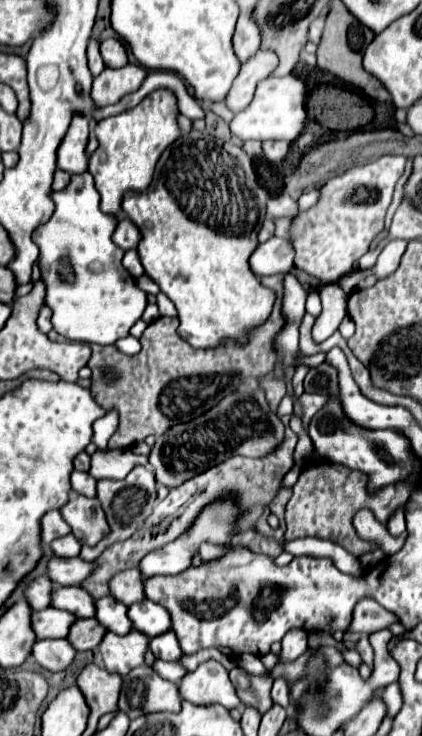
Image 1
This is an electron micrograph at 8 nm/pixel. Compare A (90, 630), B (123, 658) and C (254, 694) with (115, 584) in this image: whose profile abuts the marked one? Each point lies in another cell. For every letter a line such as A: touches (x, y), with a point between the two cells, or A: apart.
A: apart
B: apart
C: apart

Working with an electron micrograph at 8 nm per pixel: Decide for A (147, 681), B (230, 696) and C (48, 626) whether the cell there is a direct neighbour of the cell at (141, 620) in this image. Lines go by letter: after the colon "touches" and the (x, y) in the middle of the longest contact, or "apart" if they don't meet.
A: apart
B: apart
C: apart

